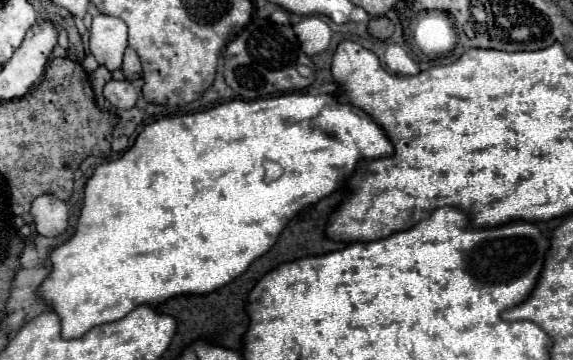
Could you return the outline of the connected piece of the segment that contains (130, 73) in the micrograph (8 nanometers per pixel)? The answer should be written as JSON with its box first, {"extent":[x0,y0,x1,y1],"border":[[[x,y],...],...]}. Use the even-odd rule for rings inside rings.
{"extent":[121,47,141,81],"border":[[[127,47],[127,51],[125,51],[123,67],[121,67],[121,69],[123,69],[123,73],[125,73],[125,77],[127,77],[129,81],[141,77],[141,61],[139,61],[137,53],[135,53],[131,47]]]}

